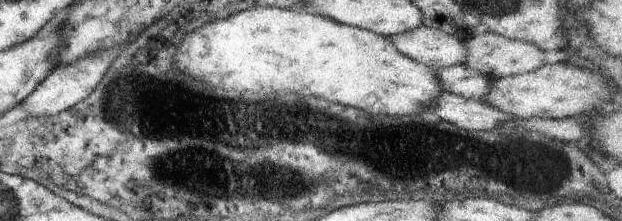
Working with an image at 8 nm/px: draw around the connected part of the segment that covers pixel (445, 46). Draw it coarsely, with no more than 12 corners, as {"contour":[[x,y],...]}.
{"contour":[[425,25],[391,37],[437,72],[463,64],[456,35]]}

